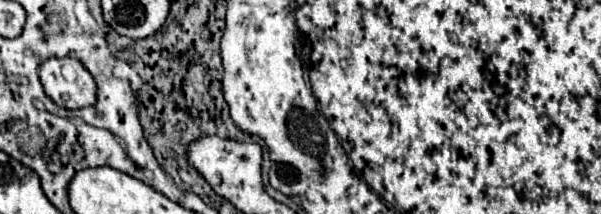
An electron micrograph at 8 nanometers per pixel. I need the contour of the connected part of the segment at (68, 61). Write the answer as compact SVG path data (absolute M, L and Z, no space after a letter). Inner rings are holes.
M50 58L42 62L40 80L46 94L68 110L96 104L98 86L92 74L76 58Z

